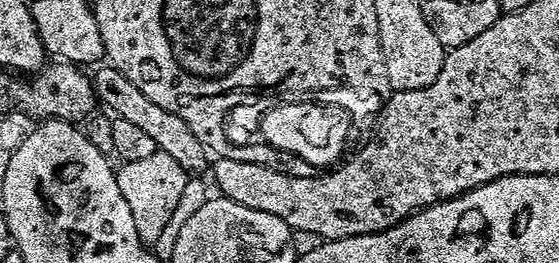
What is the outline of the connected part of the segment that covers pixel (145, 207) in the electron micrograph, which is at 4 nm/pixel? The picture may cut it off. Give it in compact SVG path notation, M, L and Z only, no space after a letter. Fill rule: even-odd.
M158 151L147 159L123 163L117 171L117 184L128 202L132 211L132 218L136 225L136 234L143 245L152 246L167 224L176 209L185 182L188 179L187 171L180 168L180 164L168 156L167 153Z

